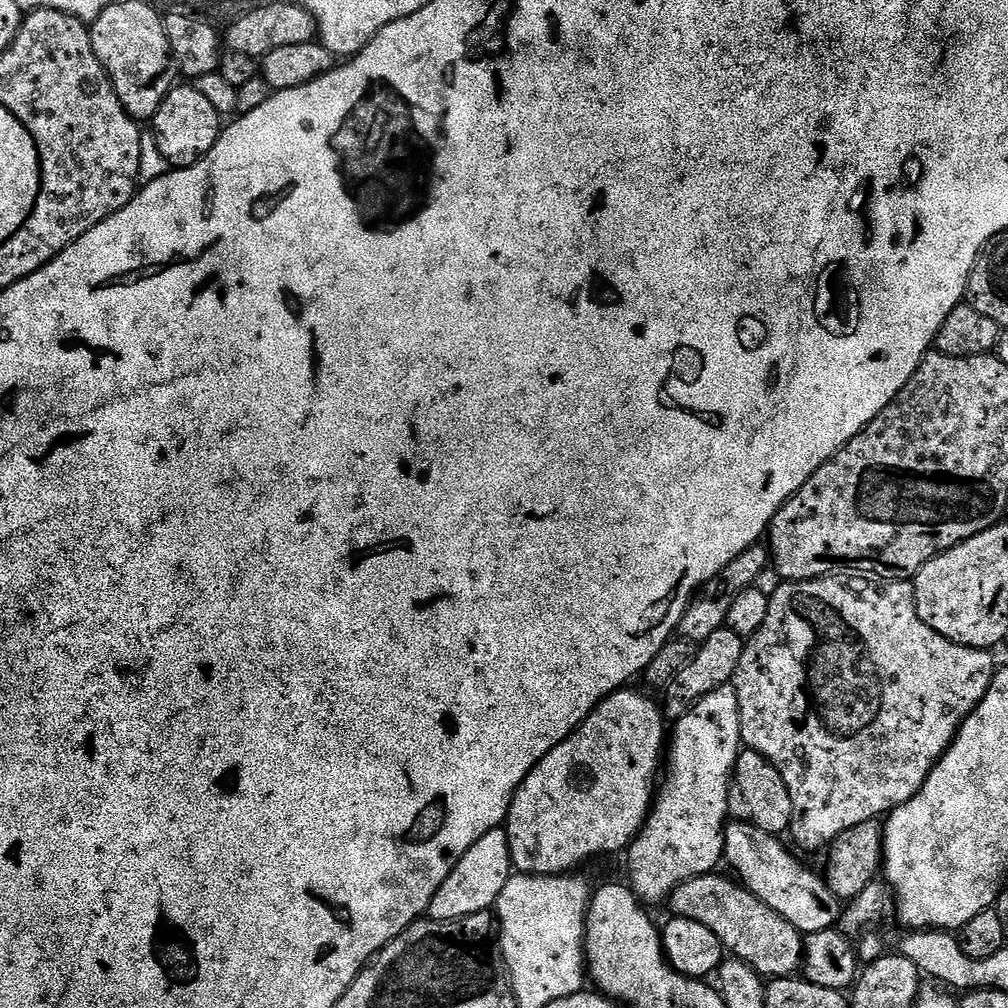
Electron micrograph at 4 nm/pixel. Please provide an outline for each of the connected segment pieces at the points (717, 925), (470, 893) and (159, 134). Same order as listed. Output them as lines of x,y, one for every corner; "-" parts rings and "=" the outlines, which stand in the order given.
719,871
707,872
677,886
670,897
671,915
710,926
735,959
745,960
762,977
795,977
806,960
805,937
731,875
720,875
=
503,827
488,831
466,852
446,882
439,887
431,900
429,917
438,921
454,921
491,909
513,870
507,831
=
191,83
182,84
172,87
150,121
150,132
158,142
158,150
162,150
162,158
173,169
197,164
216,145
222,131
222,117
214,110
213,103

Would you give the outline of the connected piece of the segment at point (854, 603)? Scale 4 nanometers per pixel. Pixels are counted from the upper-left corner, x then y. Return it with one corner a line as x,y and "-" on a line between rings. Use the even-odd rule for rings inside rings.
825,574
816,580
781,582
778,590
774,590
768,596
766,622
762,622
762,626
755,634
747,637
742,662
738,662
738,670
734,677
742,722
740,739
743,747
765,756
782,774
790,790
790,798
794,802
790,836
804,848
821,850
827,849
832,841
838,838
838,834
846,834
850,826
859,826
862,822
887,817
895,808
910,802
910,798
918,795
928,775
960,733
964,719
983,702
984,695
998,671
998,664
992,661
993,653
989,649
955,644
930,626
926,626
922,618
918,618
916,589
912,580
877,582
864,574
852,574
849,580
843,580
836,575
840,574

